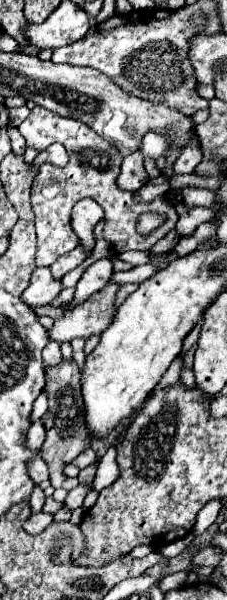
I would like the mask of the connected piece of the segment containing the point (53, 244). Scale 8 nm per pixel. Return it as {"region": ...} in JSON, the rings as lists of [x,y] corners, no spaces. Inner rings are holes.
{"region":[[[34,106],[30,110],[30,116],[18,126],[20,134],[26,140],[26,146],[32,146],[36,152],[46,150],[50,144],[60,142],[68,150],[68,166],[58,168],[52,166],[50,162],[42,162],[32,184],[32,208],[36,214],[36,236],[38,236],[38,248],[36,248],[36,264],[38,266],[50,266],[54,264],[62,254],[74,250],[80,240],[74,234],[70,226],[70,210],[72,206],[90,196],[100,206],[104,206],[106,212],[106,224],[104,224],[104,240],[112,246],[114,252],[126,252],[126,250],[148,250],[154,246],[158,240],[162,240],[170,230],[176,226],[176,210],[170,204],[166,196],[158,196],[152,202],[140,202],[136,198],[136,192],[126,192],[120,190],[116,184],[116,178],[120,174],[120,164],[122,164],[122,154],[116,146],[112,146],[108,140],[98,136],[90,126],[82,124],[80,120],[74,118],[64,118],[58,114],[52,114],[50,110],[42,106]],[[142,212],[162,212],[168,216],[168,222],[164,222],[156,232],[150,236],[140,236],[136,232],[136,220]]]}

